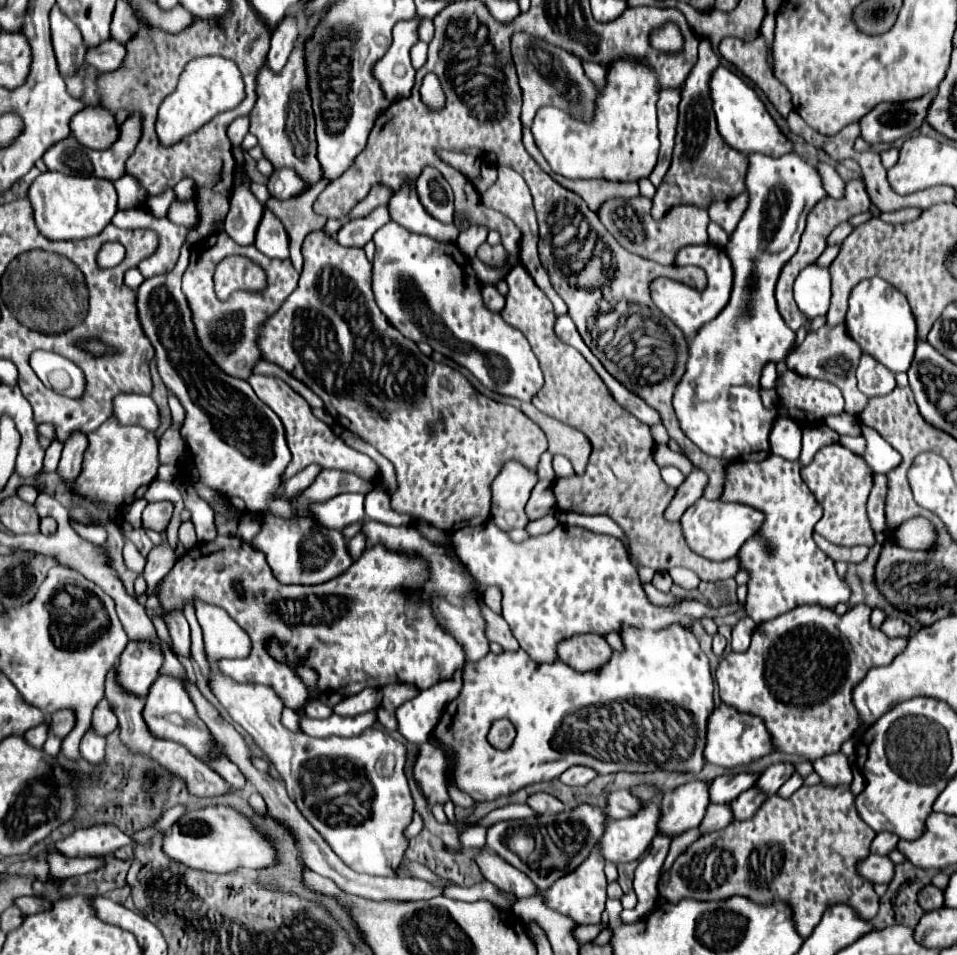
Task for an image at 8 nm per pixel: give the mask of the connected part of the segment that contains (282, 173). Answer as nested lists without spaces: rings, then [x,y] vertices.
[[[279,169],[279,171],[273,171],[273,175],[269,177],[267,189],[269,189],[271,197],[289,199],[303,189],[303,181],[299,177],[295,177],[295,171]]]

